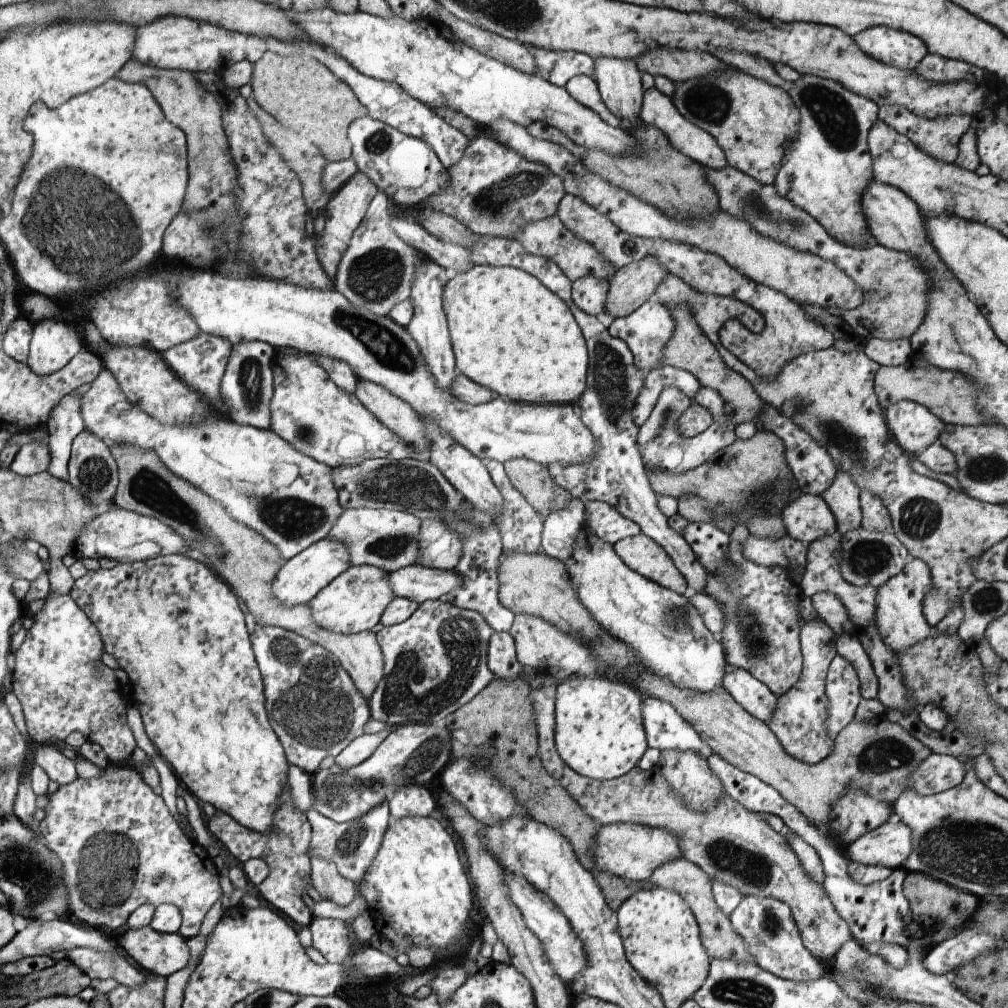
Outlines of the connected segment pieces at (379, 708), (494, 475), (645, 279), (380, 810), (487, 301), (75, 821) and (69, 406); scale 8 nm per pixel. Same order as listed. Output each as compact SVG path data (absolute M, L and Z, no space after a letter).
M427 600L404 621L385 626L377 639L385 657L385 676L370 698L370 708L376 720L398 726L407 722L442 723L449 715L468 704L495 679L488 667L489 640L495 631L489 621L472 609L461 609L446 600Z
M491 460L487 461L486 465L494 486L503 496L501 519L496 524L503 540L502 556L509 557L512 553L532 554L540 552L544 518L534 510L534 507L524 498L524 495L516 490L516 487L510 482L504 471L503 463Z
M647 256L642 260L630 263L626 267L619 268L609 280L605 312L615 319L632 314L632 312L640 308L646 301L655 298L657 287L664 282L665 276L669 272L653 256Z
M382 803L372 808L366 815L362 815L360 819L352 819L343 823L337 823L325 817L313 806L305 813L313 827L311 853L334 861L342 876L356 884L360 882L366 869L374 860L380 848L384 831L392 820L389 813L389 803Z
M486 263L486 266L470 268L463 273L457 273L450 279L450 288L446 288L446 312L450 312L449 332L454 332L454 348L456 354L456 370L467 376L470 380L486 388L496 390L500 395L505 394L512 401L524 401L532 404L561 404L577 405L578 400L584 394L589 374L589 351L586 349L586 341L576 323L572 312L558 295L546 288L538 277L514 267L497 267Z
M118 768L118 770L106 770L101 775L94 776L91 779L78 777L73 783L60 785L58 790L51 795L48 795L48 804L43 808L45 812L44 819L39 822L39 832L46 839L48 847L54 854L57 853L58 858L62 861L65 869L65 884L69 886L69 901L71 913L75 914L82 922L86 922L90 927L98 928L108 926L112 930L121 931L126 927L129 916L137 910L138 907L146 903L153 904L155 907L162 903L175 904L181 912L182 922L179 928L179 933L186 939L196 936L200 932L200 924L204 920L204 916L208 914L208 910L214 906L214 902L220 898L220 884L218 884L218 870L212 862L212 858L206 854L203 846L194 844L192 840L188 840L184 836L184 832L178 828L176 818L170 812L165 800L150 788L143 778L135 770Z
M78 394L66 395L54 408L48 422L44 424L49 432L48 444L51 452L51 461L46 471L60 480L67 480L73 440L85 429L81 398Z

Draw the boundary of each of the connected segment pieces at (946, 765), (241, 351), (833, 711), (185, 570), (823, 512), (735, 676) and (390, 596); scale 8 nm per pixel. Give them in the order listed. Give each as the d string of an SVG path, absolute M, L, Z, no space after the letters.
M930 753L912 772L908 788L922 796L941 793L958 786L966 770L966 764L956 757Z
M264 341L243 342L232 346L226 368L221 380L221 392L229 406L229 419L241 425L257 429L271 428L270 403L274 392L272 363L277 349Z
M842 655L830 663L825 684L828 699L827 731L835 740L839 732L855 718L862 700L856 669Z
M178 553L157 556L145 561L118 563L114 568L100 567L98 570L88 571L86 575L74 581L69 595L77 601L77 604L90 616L90 620L98 628L106 652L112 654L119 668L128 674L129 683L136 694L136 699L132 701L138 705L146 734L158 752L168 760L168 764L176 772L182 787L194 797L196 796L198 800L212 804L216 810L228 812L234 820L245 825L246 828L261 833L272 831L274 814L280 807L280 798L285 790L288 762L286 762L285 750L282 750L283 744L278 740L277 733L269 720L268 710L265 708L264 678L261 676L261 669L256 664L255 652L252 652L253 644L250 644L251 636L248 636L248 630L244 624L244 612L240 610L240 604L232 592L232 587L227 582L222 582L208 566L204 566L204 563Z
M800 493L784 506L782 520L787 535L805 544L837 534L836 519L822 495Z
M727 664L722 686L734 697L735 701L742 705L742 708L746 709L746 712L767 724L777 706L777 696L763 682L755 679L753 673L740 668L738 665Z
M352 565L309 602L313 621L328 631L342 634L368 631L381 622L382 613L396 598L389 572L372 565Z

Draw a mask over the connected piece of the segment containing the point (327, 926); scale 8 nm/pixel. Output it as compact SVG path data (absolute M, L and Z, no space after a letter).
M314 917L309 928L313 947L326 957L328 963L340 964L350 954L352 933L346 922L338 918Z

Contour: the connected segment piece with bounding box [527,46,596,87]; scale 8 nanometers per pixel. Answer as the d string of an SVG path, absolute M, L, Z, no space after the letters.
M527 47L537 59L538 76L559 87L565 87L576 75L595 76L596 60L586 53Z

